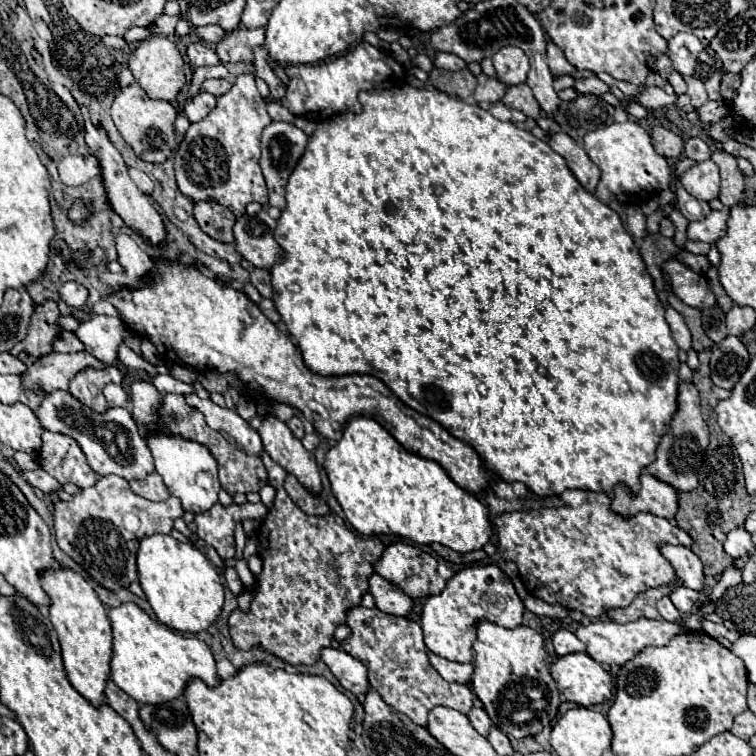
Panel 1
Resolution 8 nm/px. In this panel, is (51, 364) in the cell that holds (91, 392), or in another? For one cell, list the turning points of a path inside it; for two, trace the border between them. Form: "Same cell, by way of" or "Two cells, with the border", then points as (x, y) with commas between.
Two cells, with the border (68, 390), (69, 382), (76, 376), (76, 373), (82, 372), (82, 369), (85, 369), (89, 366), (97, 368), (104, 368), (107, 366)

